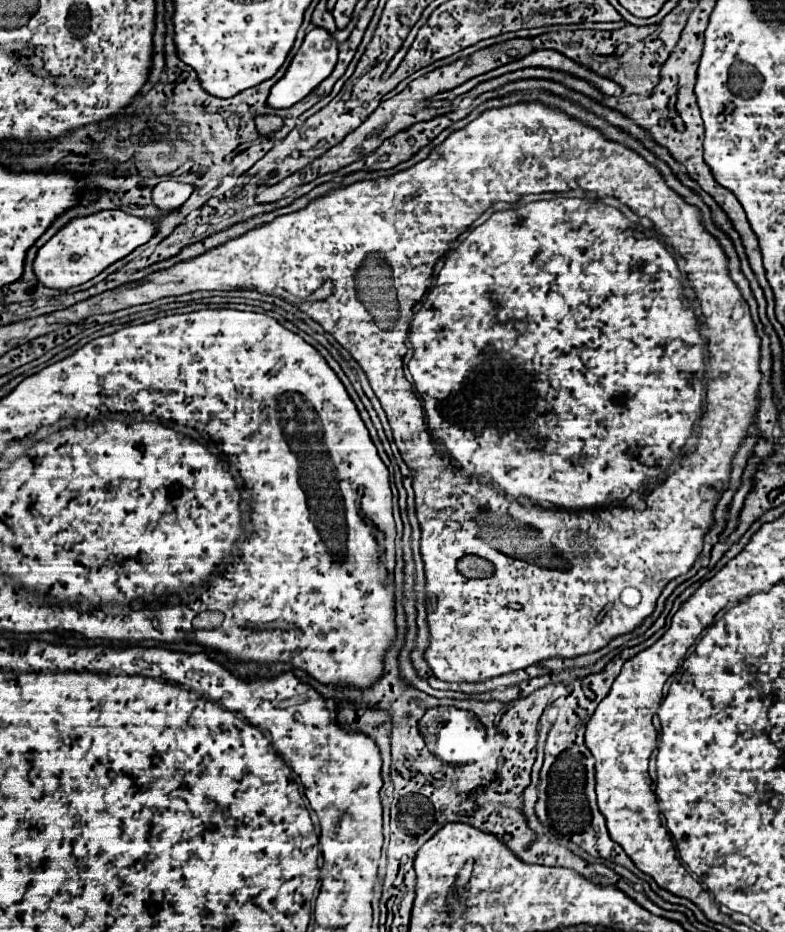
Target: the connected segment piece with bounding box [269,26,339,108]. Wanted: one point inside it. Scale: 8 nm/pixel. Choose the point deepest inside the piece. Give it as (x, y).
(316, 59)

